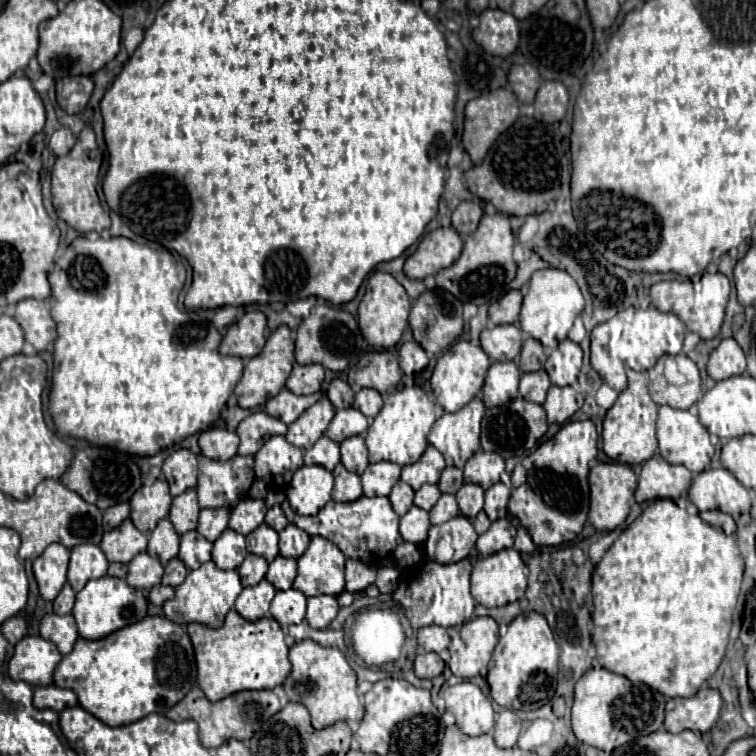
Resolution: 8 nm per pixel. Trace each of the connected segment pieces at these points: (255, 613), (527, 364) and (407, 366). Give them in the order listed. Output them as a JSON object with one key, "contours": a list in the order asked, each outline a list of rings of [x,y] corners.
{"contours":[[[[261,580],[257,586],[245,588],[237,602],[235,602],[235,610],[245,618],[245,620],[259,620],[263,616],[269,616],[269,604],[275,596],[275,588],[267,582]]],[[[527,338],[523,342],[523,348],[521,348],[521,356],[519,356],[519,368],[523,372],[535,372],[535,370],[541,370],[543,364],[545,364],[547,356],[543,352],[543,346],[533,340],[533,338]]],[[[405,342],[399,350],[399,364],[403,368],[405,374],[415,374],[421,372],[427,364],[429,364],[429,356],[427,352],[417,344],[417,342]]]]}

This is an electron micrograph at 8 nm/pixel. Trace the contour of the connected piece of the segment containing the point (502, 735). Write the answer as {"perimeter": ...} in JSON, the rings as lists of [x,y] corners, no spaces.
{"perimeter":[[[503,710],[501,714],[497,714],[493,730],[487,734],[493,736],[499,748],[513,748],[517,744],[519,732],[521,732],[521,718],[513,710]]]}

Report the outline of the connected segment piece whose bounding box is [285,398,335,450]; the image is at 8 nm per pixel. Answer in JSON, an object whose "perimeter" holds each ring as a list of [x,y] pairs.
{"perimeter":[[[321,398],[311,408],[307,408],[307,412],[303,412],[303,416],[295,420],[295,424],[289,426],[289,432],[285,436],[287,442],[291,442],[297,448],[309,450],[325,434],[333,416],[335,408],[327,398]]]}

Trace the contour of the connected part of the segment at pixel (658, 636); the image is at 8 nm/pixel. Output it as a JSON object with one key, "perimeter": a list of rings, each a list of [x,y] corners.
{"perimeter":[[[655,500],[653,504],[649,504],[643,514],[629,524],[621,536],[613,542],[613,546],[605,552],[605,556],[601,558],[601,562],[595,566],[593,570],[593,578],[591,578],[591,596],[593,596],[593,644],[597,650],[597,660],[603,668],[607,668],[609,672],[627,676],[631,682],[643,682],[655,690],[659,690],[663,696],[673,698],[673,696],[695,696],[695,692],[699,690],[699,686],[709,680],[727,650],[729,644],[729,630],[731,630],[731,614],[735,610],[737,604],[737,596],[739,596],[739,588],[741,588],[741,578],[743,578],[743,558],[741,552],[737,548],[737,542],[733,538],[729,538],[723,530],[709,526],[707,522],[703,522],[697,514],[689,514],[687,510],[679,508],[673,500]]]}

